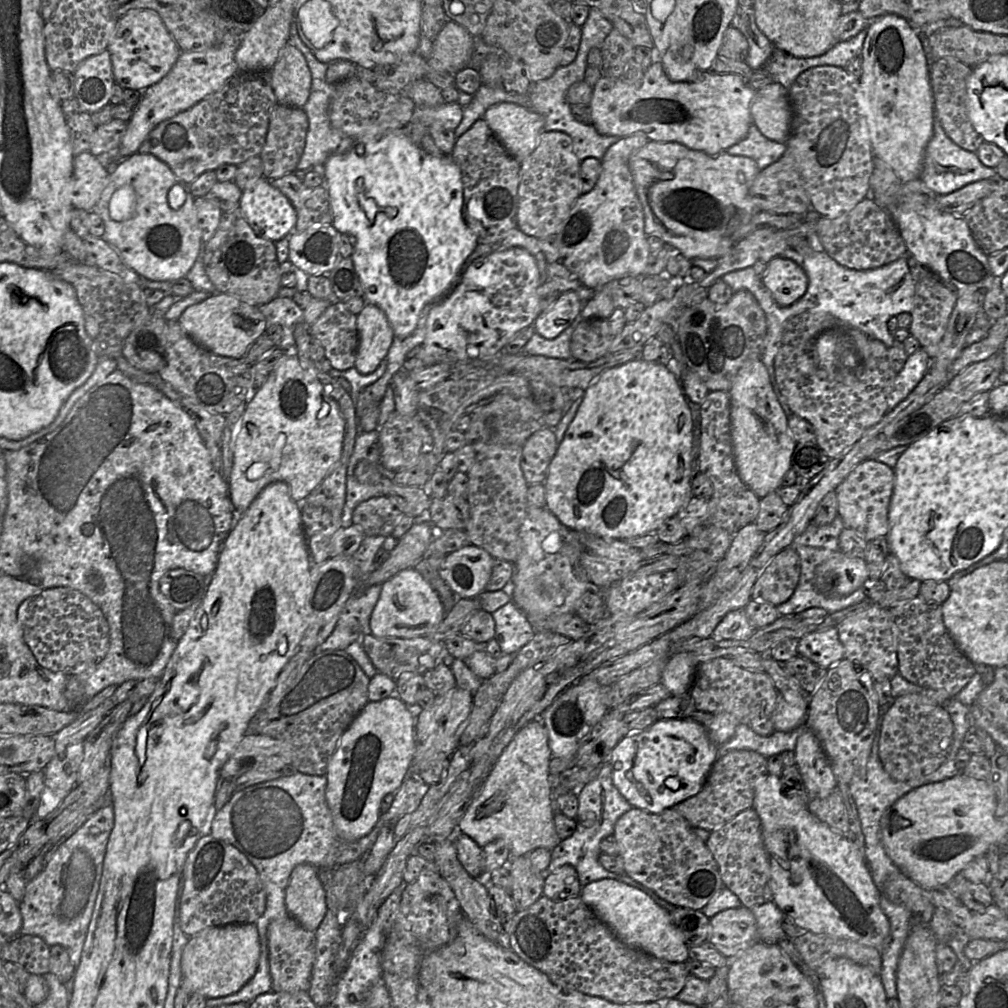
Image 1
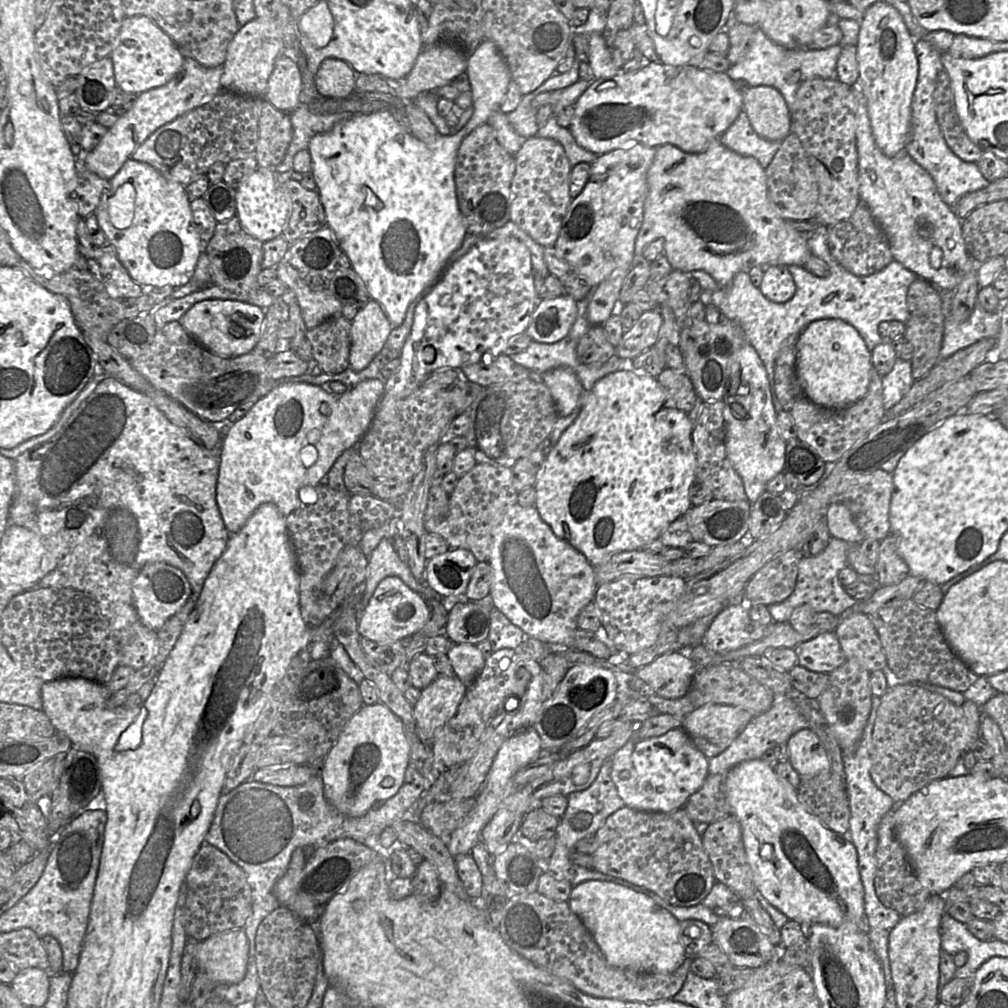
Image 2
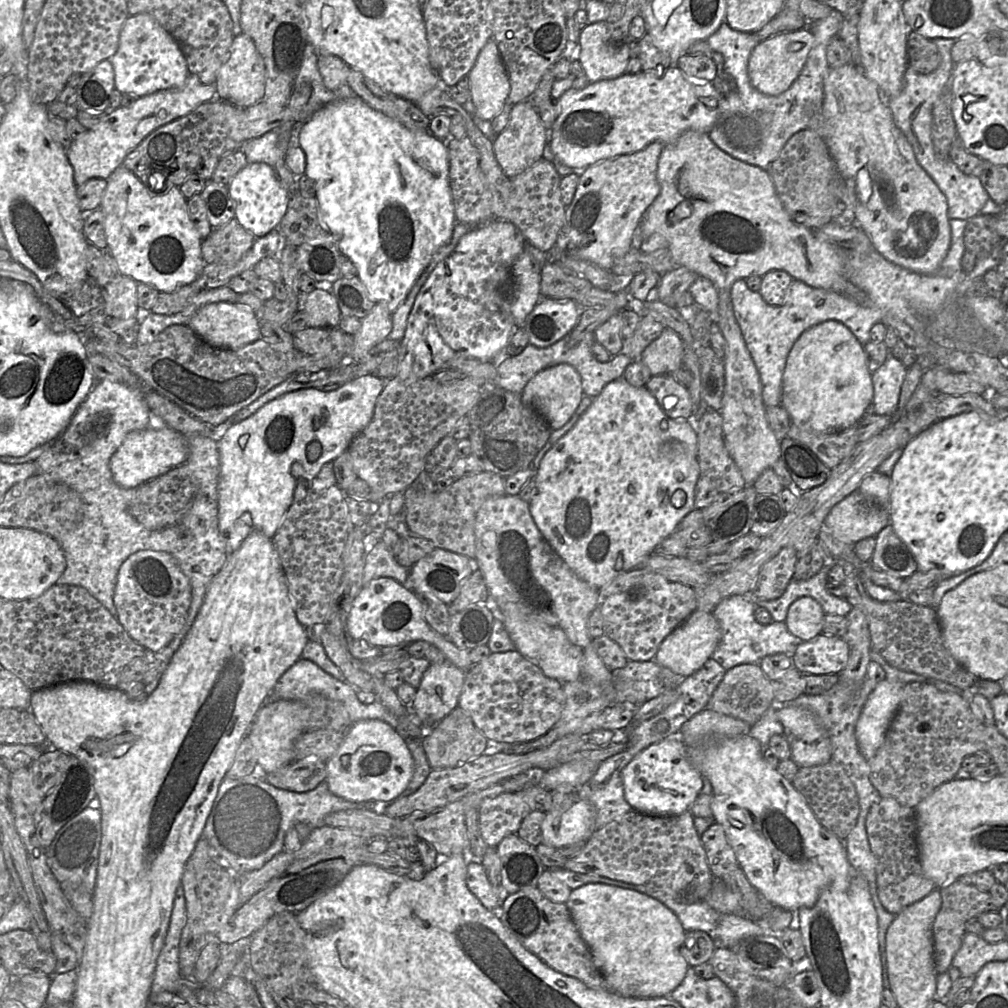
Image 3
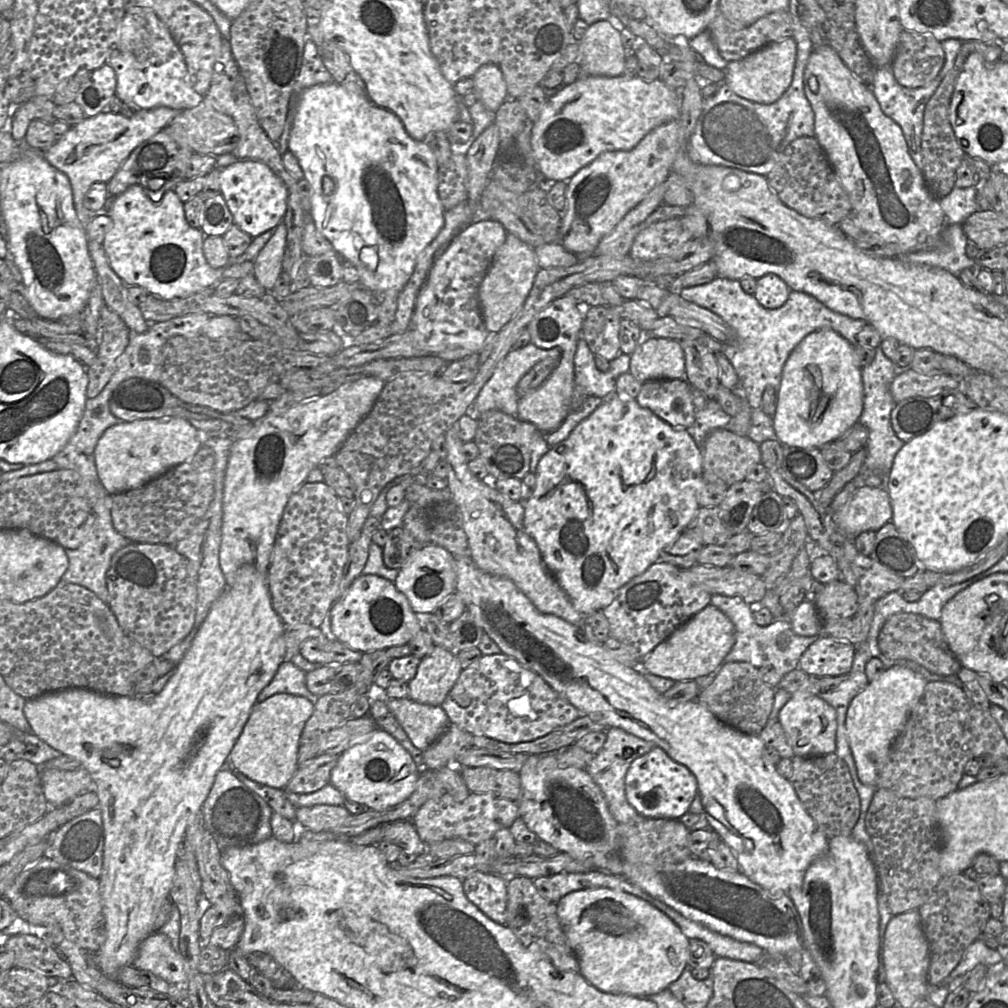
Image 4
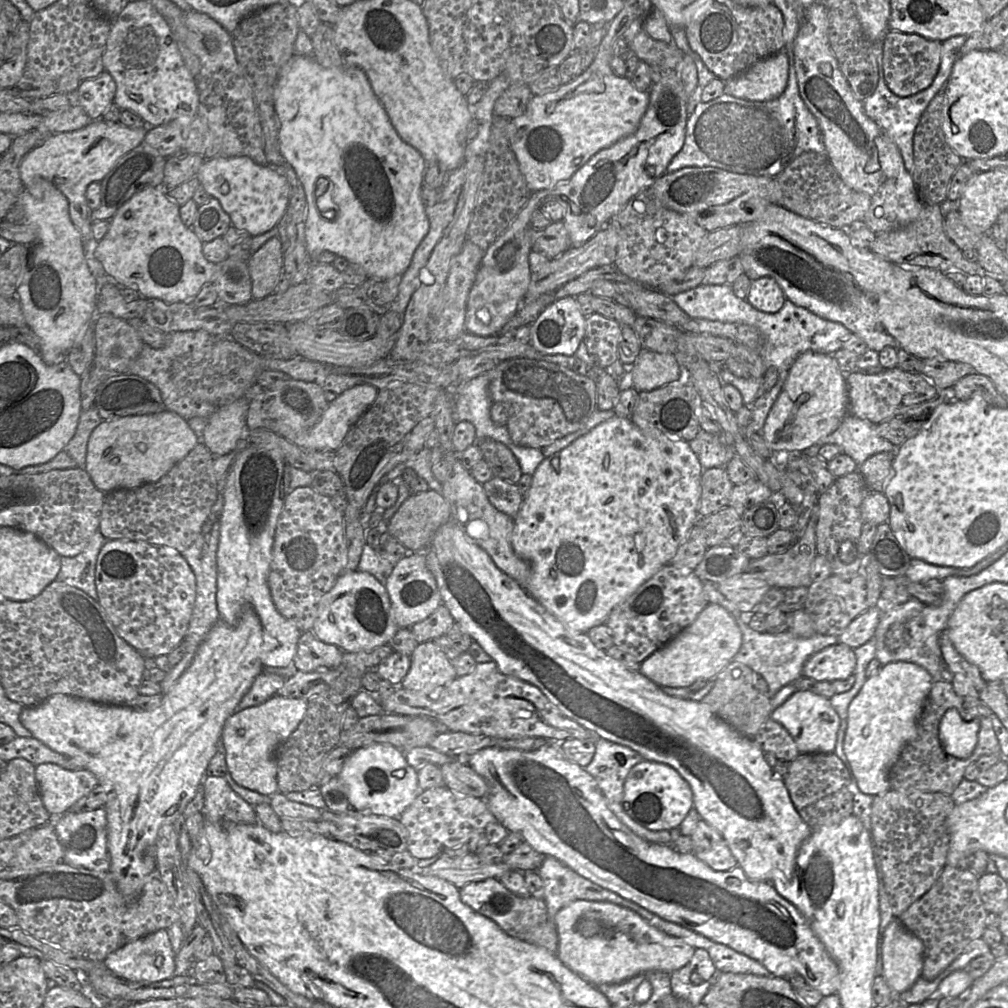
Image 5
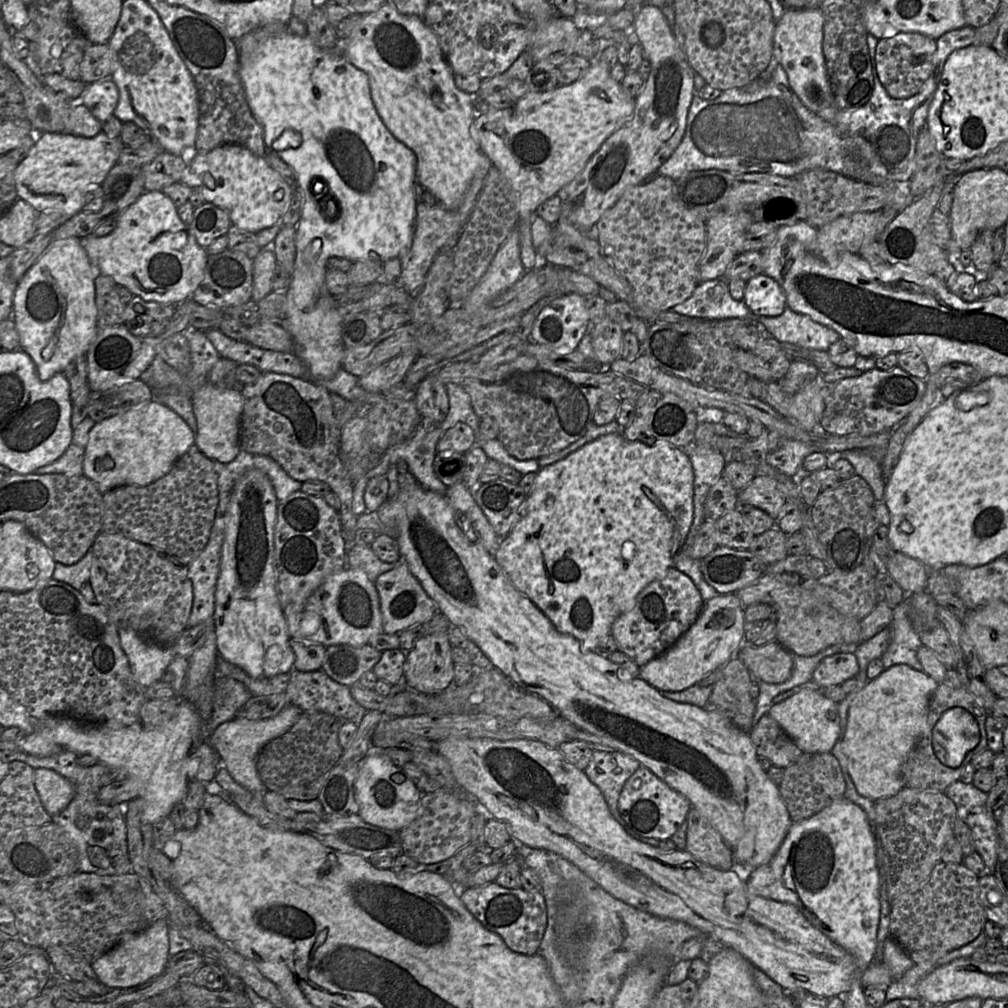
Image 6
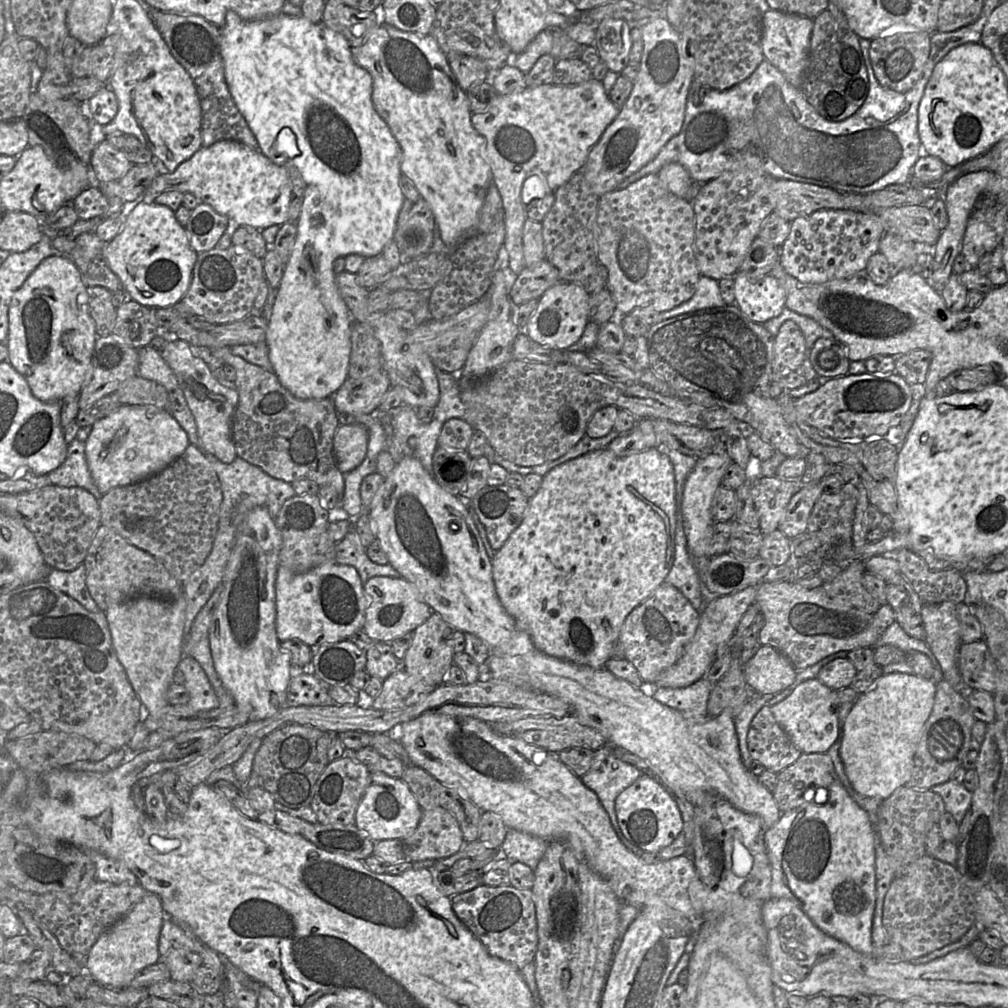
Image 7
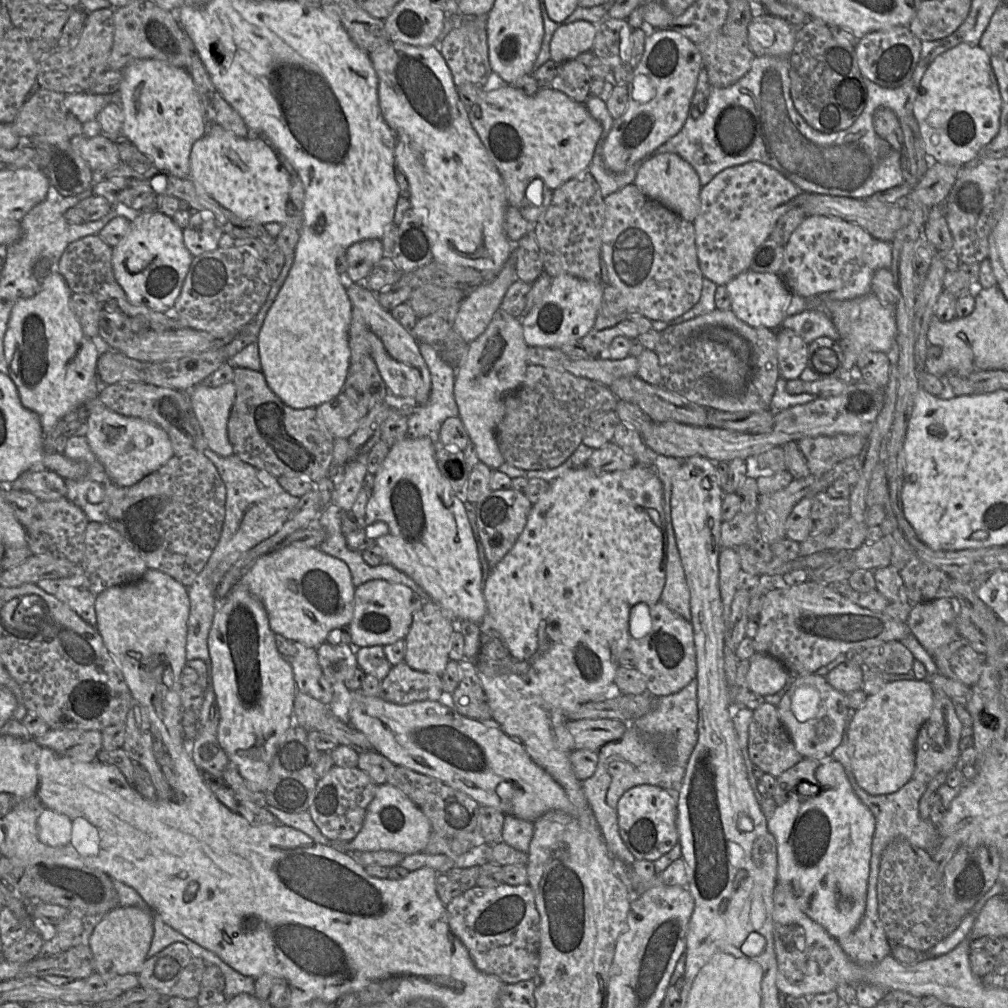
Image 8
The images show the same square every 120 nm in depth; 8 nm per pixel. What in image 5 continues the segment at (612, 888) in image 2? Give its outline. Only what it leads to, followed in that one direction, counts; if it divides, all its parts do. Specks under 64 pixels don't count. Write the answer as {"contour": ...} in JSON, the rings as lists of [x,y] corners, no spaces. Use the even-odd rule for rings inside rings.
{"contour":[[[576,900],[558,911],[554,922],[558,932],[557,957],[566,967],[595,986],[620,983],[647,971],[672,973],[688,964],[695,951],[682,939],[650,925],[634,911],[609,902]]]}

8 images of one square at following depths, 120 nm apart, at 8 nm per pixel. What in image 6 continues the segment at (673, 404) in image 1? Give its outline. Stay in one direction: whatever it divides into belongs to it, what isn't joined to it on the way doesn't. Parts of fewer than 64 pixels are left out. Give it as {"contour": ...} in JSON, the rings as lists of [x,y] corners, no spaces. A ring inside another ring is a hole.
{"contour":[[[606,434],[585,444],[562,460],[538,471],[534,486],[526,497],[521,518],[508,535],[501,538],[501,544],[494,559],[511,583],[532,601],[556,630],[574,637],[585,650],[594,652],[599,641],[605,635],[611,633],[611,626],[614,621],[632,607],[639,592],[673,565],[674,558],[684,544],[693,521],[693,497],[693,467],[689,456],[679,447],[668,442],[647,445],[640,441],[629,441],[622,434]]]}

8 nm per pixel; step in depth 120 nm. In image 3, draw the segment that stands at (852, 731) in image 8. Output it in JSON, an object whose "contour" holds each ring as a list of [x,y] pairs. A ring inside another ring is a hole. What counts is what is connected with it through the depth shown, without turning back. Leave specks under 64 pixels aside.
{"contour":[[[885,678],[872,690],[863,706],[855,726],[855,736],[867,761],[874,757],[885,739],[905,684]]]}

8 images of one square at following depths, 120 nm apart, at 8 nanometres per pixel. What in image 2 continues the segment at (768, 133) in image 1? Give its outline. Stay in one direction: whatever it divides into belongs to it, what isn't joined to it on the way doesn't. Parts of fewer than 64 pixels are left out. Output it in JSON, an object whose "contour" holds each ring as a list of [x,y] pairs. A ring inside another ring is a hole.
{"contour":[[[770,86],[738,89],[743,96],[743,110],[760,137],[783,141],[792,133],[791,111],[779,90]]]}

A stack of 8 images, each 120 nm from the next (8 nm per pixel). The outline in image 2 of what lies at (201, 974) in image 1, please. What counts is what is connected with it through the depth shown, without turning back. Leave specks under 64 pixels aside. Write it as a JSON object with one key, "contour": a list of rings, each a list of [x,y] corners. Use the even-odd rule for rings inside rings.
{"contour":[[[243,928],[211,935],[196,942],[197,970],[204,971],[215,984],[235,984],[246,974],[249,943]]]}

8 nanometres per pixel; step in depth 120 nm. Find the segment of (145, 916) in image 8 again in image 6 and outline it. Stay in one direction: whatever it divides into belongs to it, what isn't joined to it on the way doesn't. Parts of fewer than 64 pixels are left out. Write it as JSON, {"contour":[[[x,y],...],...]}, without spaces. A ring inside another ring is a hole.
{"contour":[[[159,919],[140,932],[123,934],[118,943],[91,963],[99,980],[110,989],[132,988],[160,976],[169,960],[169,922]]]}

